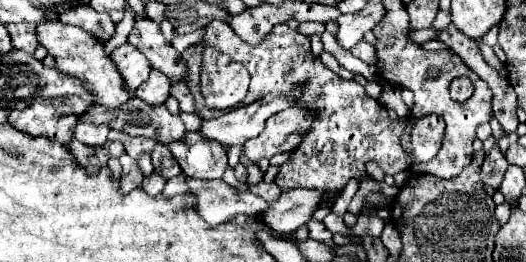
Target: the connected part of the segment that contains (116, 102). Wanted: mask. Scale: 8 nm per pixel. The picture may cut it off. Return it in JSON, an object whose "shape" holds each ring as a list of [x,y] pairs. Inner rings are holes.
{"shape":[[[46,21],[38,25],[38,43],[44,45],[48,53],[54,55],[56,67],[62,73],[80,77],[88,83],[88,89],[94,93],[98,105],[104,105],[108,109],[118,109],[134,97],[130,91],[126,91],[122,75],[114,67],[114,61],[110,59],[110,55],[104,51],[104,43],[94,39],[94,35],[86,33],[84,29],[74,25],[64,25],[60,21]]]}

